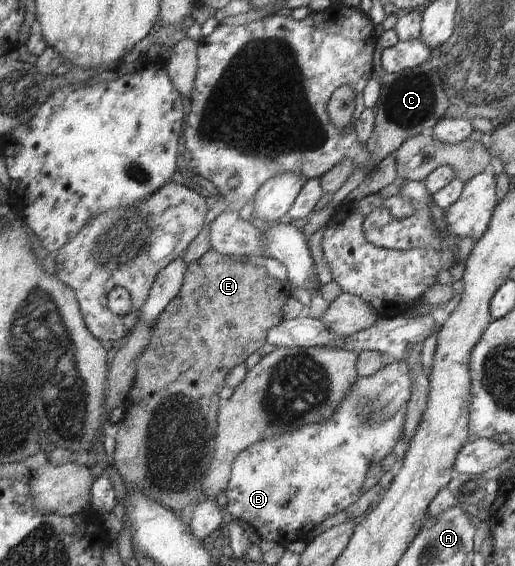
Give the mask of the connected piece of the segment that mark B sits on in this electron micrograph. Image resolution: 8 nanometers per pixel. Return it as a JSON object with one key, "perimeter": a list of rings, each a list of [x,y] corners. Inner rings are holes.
{"perimeter":[[[392,359],[392,362],[380,367],[380,370],[377,370],[369,377],[358,375],[356,380],[349,386],[349,391],[341,398],[341,401],[337,404],[333,413],[329,414],[324,422],[318,422],[318,424],[310,423],[295,428],[290,432],[276,435],[268,440],[255,442],[248,446],[248,448],[245,448],[231,464],[231,477],[224,492],[225,500],[227,501],[227,511],[231,514],[232,518],[238,521],[244,520],[249,526],[252,526],[261,539],[277,542],[284,547],[296,540],[304,541],[308,534],[313,532],[314,528],[322,524],[326,518],[334,516],[334,514],[338,514],[338,512],[342,512],[342,510],[346,510],[350,504],[354,504],[354,502],[366,492],[363,486],[365,485],[366,475],[369,473],[371,466],[382,462],[386,456],[390,456],[394,450],[394,446],[396,446],[403,434],[405,416],[409,400],[411,399],[412,387],[411,366],[406,360],[396,361]]]}

